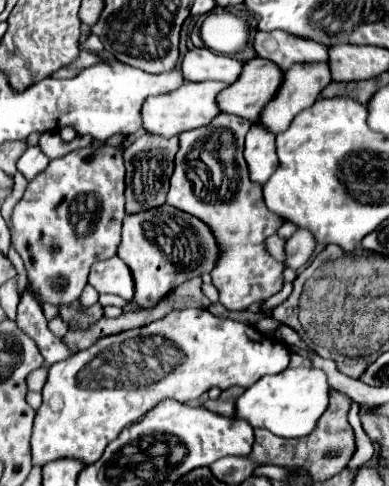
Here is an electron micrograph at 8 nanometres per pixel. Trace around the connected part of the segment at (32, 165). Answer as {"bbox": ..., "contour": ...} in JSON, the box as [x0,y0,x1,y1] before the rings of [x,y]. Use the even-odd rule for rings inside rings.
{"bbox":[16,146,50,182],"contour":[[[32,146],[32,148],[28,148],[28,150],[20,156],[20,160],[16,162],[16,166],[18,166],[18,170],[24,174],[24,178],[30,182],[36,174],[40,174],[40,172],[48,166],[48,162],[50,162],[48,156],[44,156],[38,146]]]}

